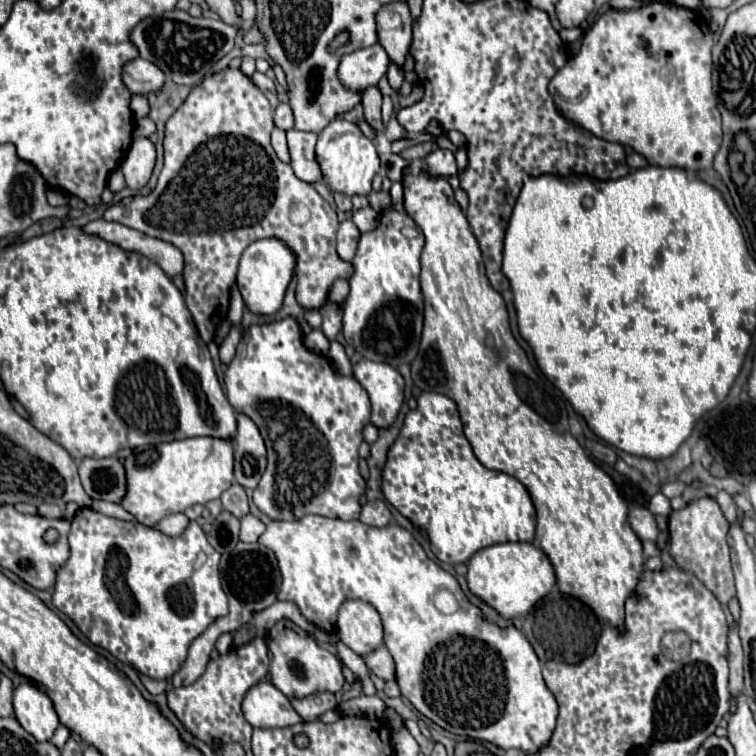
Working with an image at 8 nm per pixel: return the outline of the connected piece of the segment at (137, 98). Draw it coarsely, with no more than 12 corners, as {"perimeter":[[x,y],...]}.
{"perimeter":[[132,95],[130,103],[136,117],[148,117],[150,105],[142,95]]}

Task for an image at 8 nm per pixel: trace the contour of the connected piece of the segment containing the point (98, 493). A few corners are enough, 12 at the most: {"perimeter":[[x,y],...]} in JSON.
{"perimeter":[[118,457],[82,459],[94,501],[122,503],[126,467]]}

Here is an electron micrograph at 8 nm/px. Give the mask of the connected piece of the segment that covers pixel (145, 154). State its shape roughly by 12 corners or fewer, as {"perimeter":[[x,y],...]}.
{"perimeter":[[136,137],[120,163],[130,189],[150,181],[156,147]]}

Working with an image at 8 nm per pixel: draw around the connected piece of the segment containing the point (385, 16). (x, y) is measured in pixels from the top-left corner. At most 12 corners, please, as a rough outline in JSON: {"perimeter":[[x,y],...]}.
{"perimeter":[[406,3],[376,15],[380,45],[402,67],[410,55],[412,23]]}

